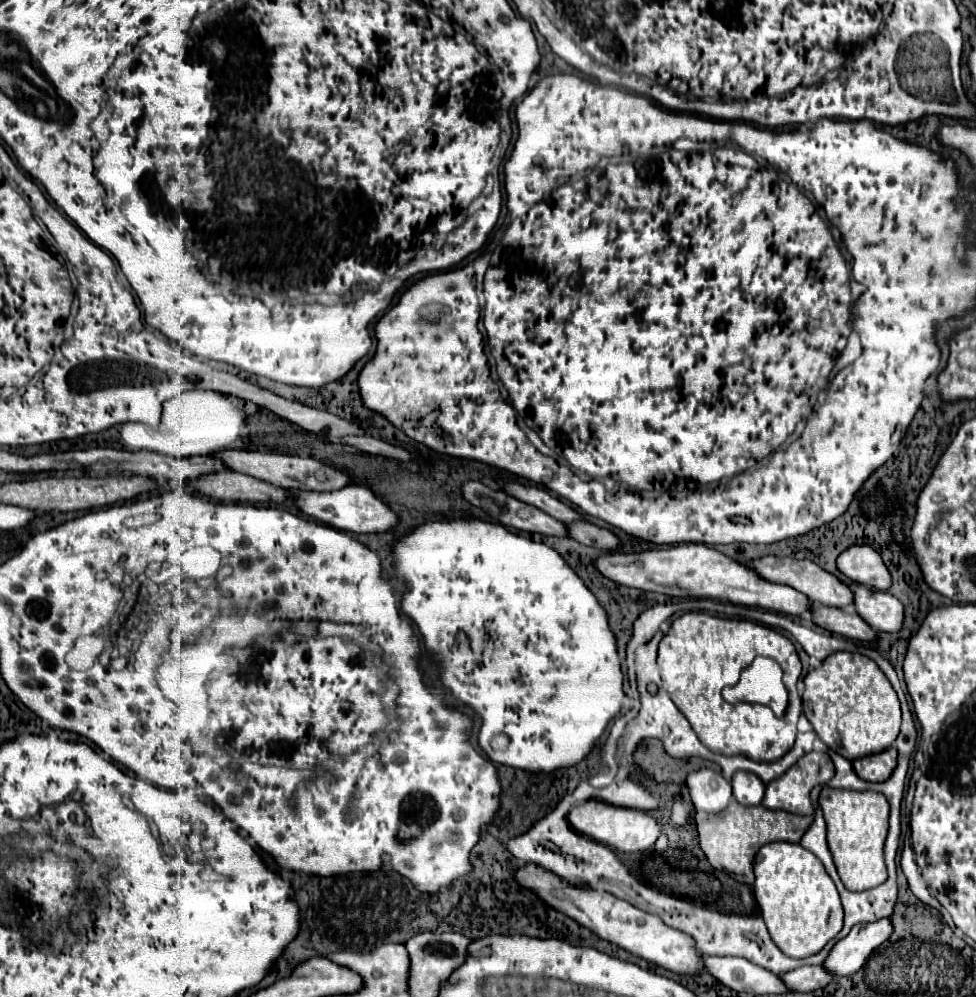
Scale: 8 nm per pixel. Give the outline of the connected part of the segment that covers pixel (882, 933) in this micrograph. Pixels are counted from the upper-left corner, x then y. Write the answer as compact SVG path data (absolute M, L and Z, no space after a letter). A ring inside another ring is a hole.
M890 919L856 925L852 927L850 935L840 939L832 947L828 959L822 965L834 977L848 977L856 973L872 955L872 951L880 947L890 935L892 935Z

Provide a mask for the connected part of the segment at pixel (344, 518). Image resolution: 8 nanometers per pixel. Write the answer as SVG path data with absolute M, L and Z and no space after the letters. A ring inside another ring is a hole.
M350 485L338 491L330 493L314 493L314 491L294 491L294 503L300 507L300 511L312 519L318 519L322 523L328 523L334 529L350 531L350 533L386 533L398 523L398 515L386 507L370 489L360 485Z

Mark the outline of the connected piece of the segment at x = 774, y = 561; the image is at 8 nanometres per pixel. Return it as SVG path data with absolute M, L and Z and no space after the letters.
M762 557L762 559L752 559L744 563L748 569L752 569L758 577L770 581L770 583L778 583L778 585L788 585L794 587L796 591L804 593L812 603L820 603L820 605L828 605L828 607L850 607L852 605L852 591L840 583L832 573L820 569L816 563L804 559L792 559L792 557Z

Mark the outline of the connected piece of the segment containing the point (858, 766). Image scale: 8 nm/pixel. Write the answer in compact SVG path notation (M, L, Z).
M888 747L882 753L860 757L852 761L852 765L858 777L862 777L864 781L886 781L896 767L896 747Z

